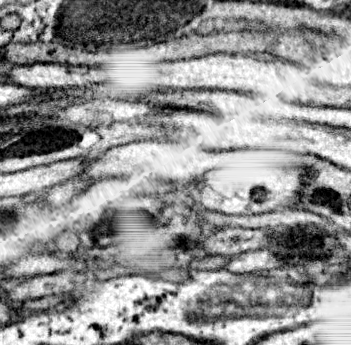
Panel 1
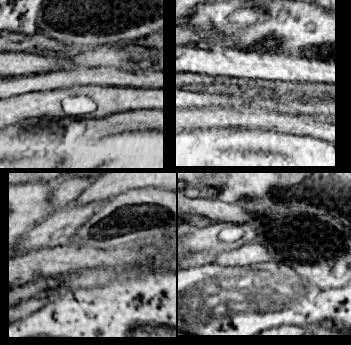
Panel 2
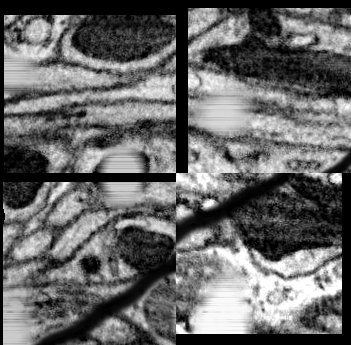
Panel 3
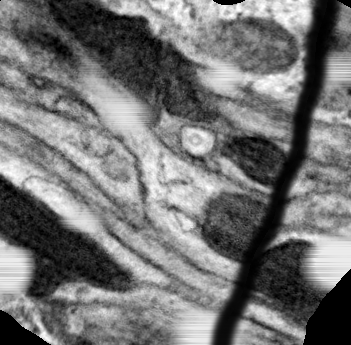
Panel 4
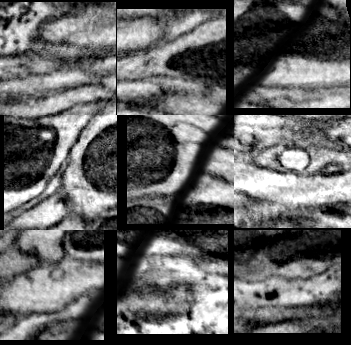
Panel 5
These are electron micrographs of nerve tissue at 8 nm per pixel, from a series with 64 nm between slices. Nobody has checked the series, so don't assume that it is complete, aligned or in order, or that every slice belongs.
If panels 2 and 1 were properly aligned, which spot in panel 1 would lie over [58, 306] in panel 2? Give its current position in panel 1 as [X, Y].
[49, 309]

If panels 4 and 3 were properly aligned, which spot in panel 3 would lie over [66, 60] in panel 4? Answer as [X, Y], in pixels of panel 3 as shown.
[318, 189]

